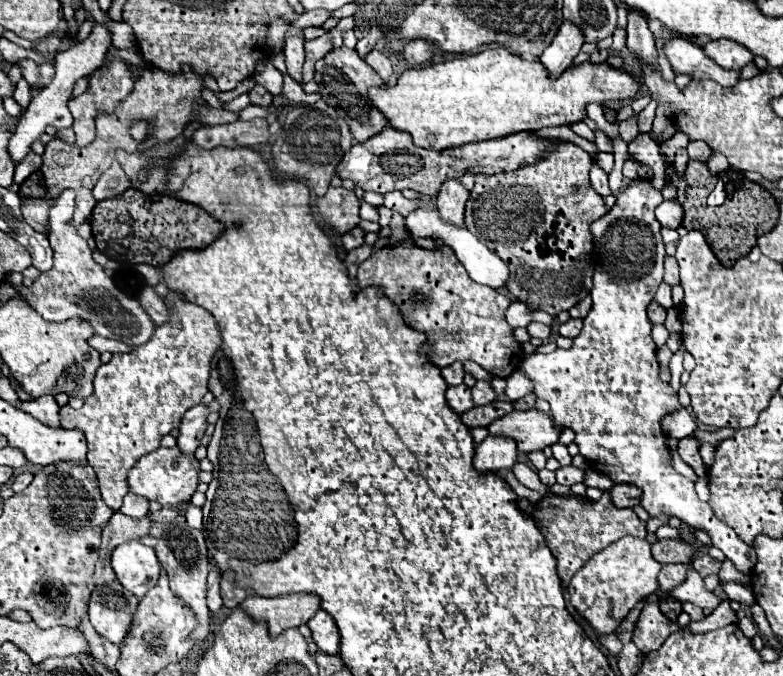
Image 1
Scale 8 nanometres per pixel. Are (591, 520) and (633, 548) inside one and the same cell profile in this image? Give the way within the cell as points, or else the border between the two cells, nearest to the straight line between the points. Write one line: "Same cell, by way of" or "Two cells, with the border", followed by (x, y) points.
Two cells, with the border (585, 564), (590, 557), (594, 556), (594, 553), (605, 549), (608, 545), (614, 544), (622, 537), (646, 538)

